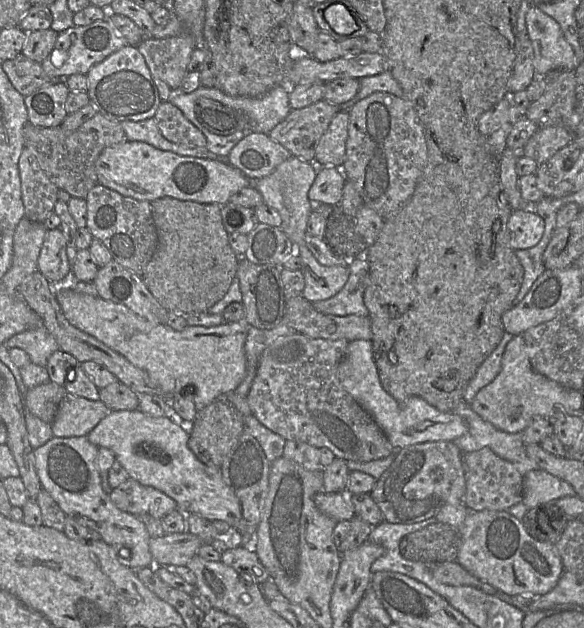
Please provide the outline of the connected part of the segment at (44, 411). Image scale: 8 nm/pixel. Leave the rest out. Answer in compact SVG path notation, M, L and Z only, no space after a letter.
M49 381L27 390L23 398L24 408L45 423L51 424L66 394L68 392L63 385Z

